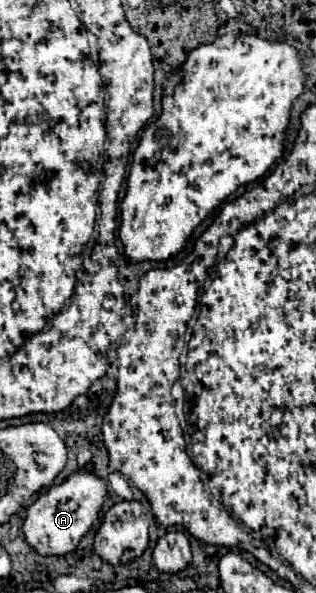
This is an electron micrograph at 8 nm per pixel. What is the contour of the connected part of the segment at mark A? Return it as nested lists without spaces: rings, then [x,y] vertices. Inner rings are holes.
[[[79,471],[65,479],[61,485],[51,487],[45,495],[41,495],[31,507],[27,509],[27,519],[23,523],[25,541],[39,553],[39,555],[65,555],[73,551],[81,537],[91,529],[93,521],[99,517],[103,507],[107,489],[101,477]]]

